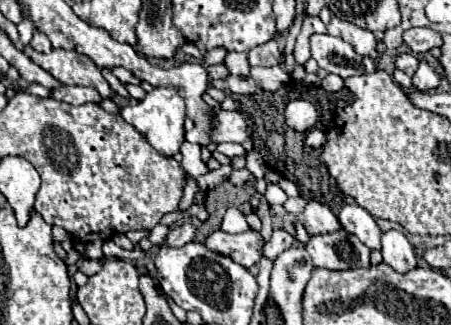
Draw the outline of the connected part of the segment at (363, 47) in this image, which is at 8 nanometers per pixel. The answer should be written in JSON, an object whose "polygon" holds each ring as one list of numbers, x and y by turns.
{"polygon":[[332,17,326,29,328,29,328,35,342,37,346,43,350,43,356,53,378,57,378,41,372,31,362,29,350,21,342,21,338,17]]}

